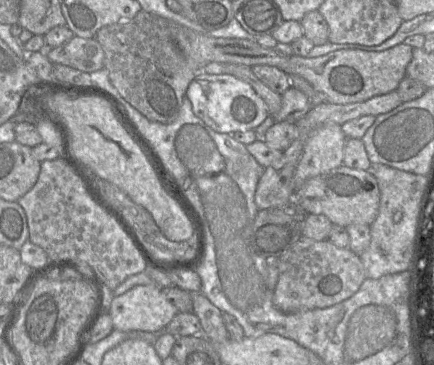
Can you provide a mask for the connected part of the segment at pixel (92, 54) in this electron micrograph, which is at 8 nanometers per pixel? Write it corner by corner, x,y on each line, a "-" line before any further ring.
73,36
68,42
46,48
45,54
53,64
62,64
81,72
91,73
104,68
104,52
95,38

